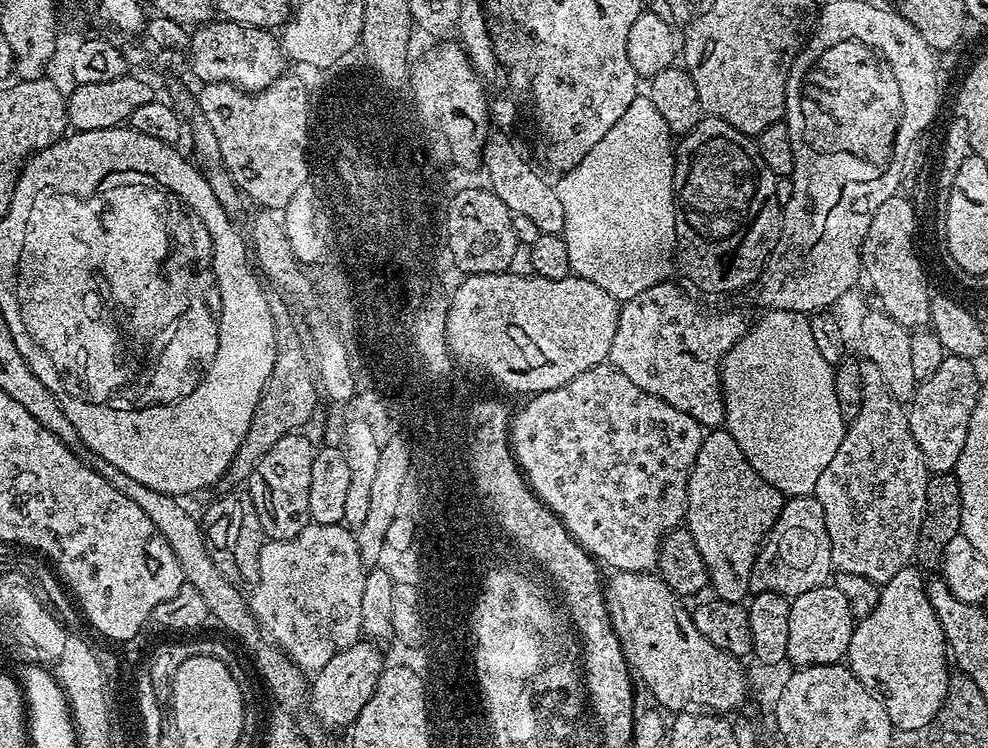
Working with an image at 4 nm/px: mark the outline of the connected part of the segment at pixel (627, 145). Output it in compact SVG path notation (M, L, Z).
M637 95L636 99L630 102L626 114L622 114L622 118L618 118L618 122L610 130L610 134L606 134L606 138L602 138L602 142L598 142L598 146L594 146L594 150L590 150L590 154L586 154L586 158L582 158L582 162L578 162L578 166L574 166L569 172L565 172L559 177L558 191L565 211L565 226L562 235L566 242L566 250L570 254L570 266L575 275L582 277L583 280L594 282L594 286L606 290L606 294L616 297L620 302L635 300L638 294L642 294L642 290L661 283L667 277L664 275L667 274L668 267L671 264L673 267L674 264L676 242L676 201L672 187L673 167L674 140L668 131L666 122L662 122L662 114L658 114L658 110L654 110L647 95Z

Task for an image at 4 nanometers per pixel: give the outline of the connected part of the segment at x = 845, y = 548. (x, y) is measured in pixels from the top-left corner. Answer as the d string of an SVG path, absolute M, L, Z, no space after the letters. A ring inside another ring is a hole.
M864 356L857 361L857 368L864 386L860 414L845 429L837 453L819 475L813 495L822 503L827 534L831 540L833 567L839 573L858 574L883 586L904 571L911 563L910 558L917 553L930 469L910 434L907 409L886 389L877 365Z

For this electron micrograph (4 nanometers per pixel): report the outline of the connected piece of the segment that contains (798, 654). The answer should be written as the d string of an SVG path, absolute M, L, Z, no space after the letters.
M821 586L795 597L791 606L788 660L794 662L796 668L841 663L847 657L854 627L854 617L850 602L846 602L846 594L834 586Z

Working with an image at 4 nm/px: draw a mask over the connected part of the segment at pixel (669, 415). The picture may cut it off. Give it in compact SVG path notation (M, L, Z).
M607 363L598 364L595 368L578 374L561 388L549 392L537 392L529 404L516 408L511 417L511 447L515 460L520 467L527 484L535 492L540 503L566 526L566 530L581 544L601 565L609 564L609 569L620 572L652 572L660 558L660 542L664 533L681 527L688 506L688 474L691 472L700 443L704 441L705 429L690 414L670 406L662 398L634 386L626 374Z

